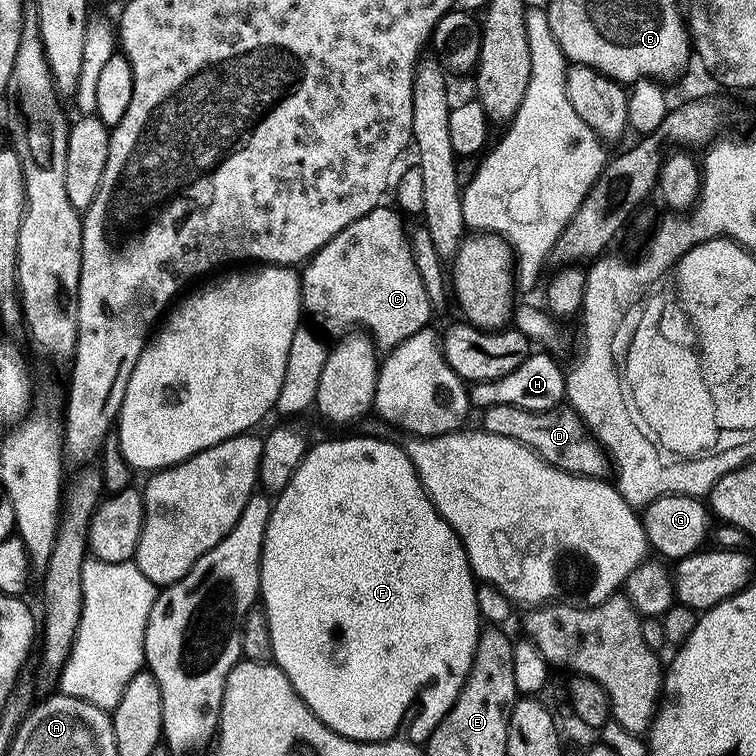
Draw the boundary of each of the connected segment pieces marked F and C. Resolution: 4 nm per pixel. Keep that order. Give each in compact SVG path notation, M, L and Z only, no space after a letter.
M348 436L345 440L313 443L304 453L304 461L298 470L294 470L294 478L290 478L287 486L275 497L260 559L259 594L270 626L272 660L284 671L308 709L340 736L351 740L390 740L401 731L404 715L416 703L447 706L455 702L472 669L476 643L482 631L477 585L458 534L432 505L432 499L426 494L410 458L399 443L391 444L376 436Z
M377 206L362 214L362 218L350 222L350 226L334 234L334 238L307 261L306 268L312 272L302 276L302 304L307 315L309 312L315 324L326 333L340 336L349 328L361 326L372 337L377 349L391 350L408 336L429 327L431 320L428 319L434 312L434 305L426 294L422 274L418 274L410 232L407 227L404 229L405 217L395 207L384 207Z

